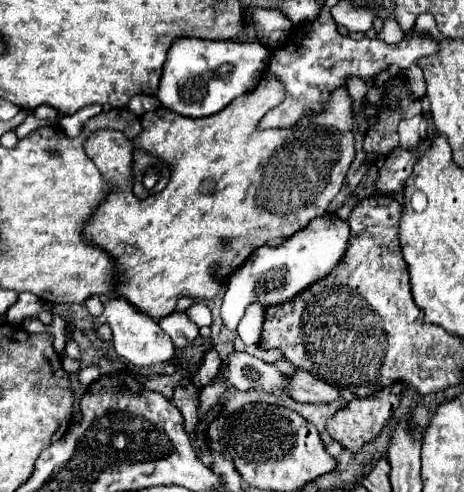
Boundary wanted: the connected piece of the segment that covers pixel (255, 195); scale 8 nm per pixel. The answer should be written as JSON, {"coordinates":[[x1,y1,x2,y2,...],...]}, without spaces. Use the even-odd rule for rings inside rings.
{"coordinates":[[266,75,254,91,244,93,244,97,236,97,224,113,190,119,160,107,142,115,142,133,134,139,134,143,130,143,120,131,94,131,86,139,84,151,92,157,96,167,100,167,104,181,112,181,112,193,108,193,106,201,102,201,96,207,96,213,92,213,86,221,84,239,114,259,118,269,116,297,126,299,152,319,162,319,172,313,178,297,214,299,220,281,210,275,212,267,218,267,220,273,228,277,260,245,266,245,266,241,276,237,286,239,304,229,314,217,326,213,330,201,344,183,350,163,354,161,354,117,348,91,346,87,336,89,322,115,306,117,292,129,258,131,256,121,260,121,264,113,276,107,282,99,284,85,276,77],[134,147,156,155,170,169,168,185,144,201,132,195],[222,239,228,241,228,247,222,247]]}

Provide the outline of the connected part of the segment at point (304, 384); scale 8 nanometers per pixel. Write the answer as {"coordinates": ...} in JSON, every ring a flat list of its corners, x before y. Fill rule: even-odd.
{"coordinates":[[296,369,288,377,286,393,294,401,302,401,302,403,330,403,338,399,338,389,312,377,308,371,302,371,302,369]]}

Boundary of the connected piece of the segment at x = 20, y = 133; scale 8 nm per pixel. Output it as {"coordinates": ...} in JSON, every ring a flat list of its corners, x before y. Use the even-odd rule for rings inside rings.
{"coordinates":[[30,113,26,117,24,122,14,130,14,132,16,133,19,139,22,139,26,137,26,135,30,134,32,131,36,130,38,127,42,126,55,127,56,125,57,124,55,122,37,118,32,113]]}

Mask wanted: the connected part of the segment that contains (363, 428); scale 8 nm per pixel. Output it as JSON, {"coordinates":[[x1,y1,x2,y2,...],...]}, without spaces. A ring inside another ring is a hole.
{"coordinates":[[396,383,396,385,388,385,388,389,378,389,374,395,354,397,352,401,346,403,346,407,342,407,340,411,336,411,328,419,326,427,328,427,330,437,336,439,348,451,356,453,364,443,372,441,372,437,376,437,384,429,384,425,390,421,390,417,394,415,394,409,400,403,400,393,402,393,402,385]]}

